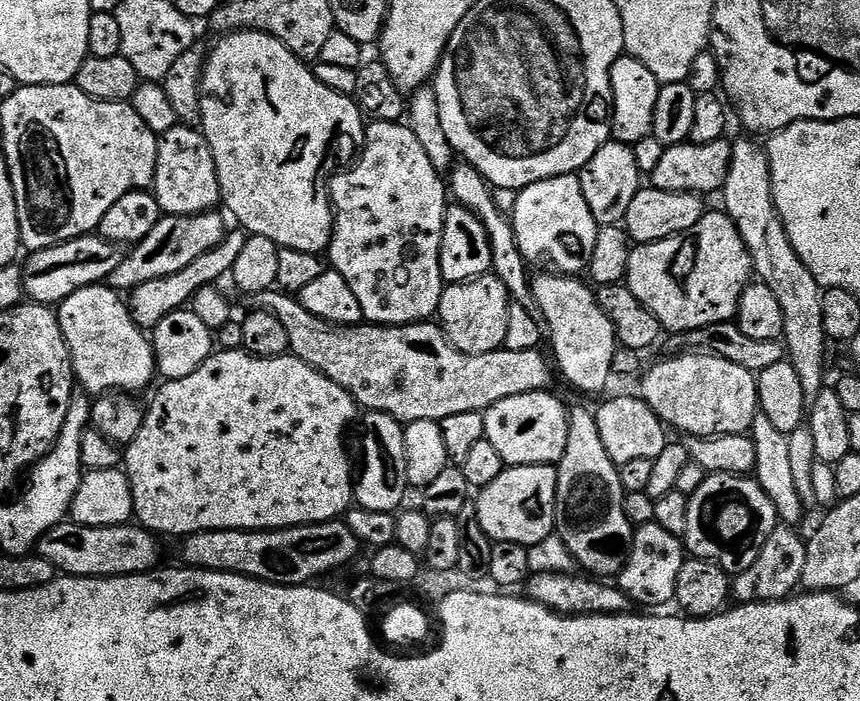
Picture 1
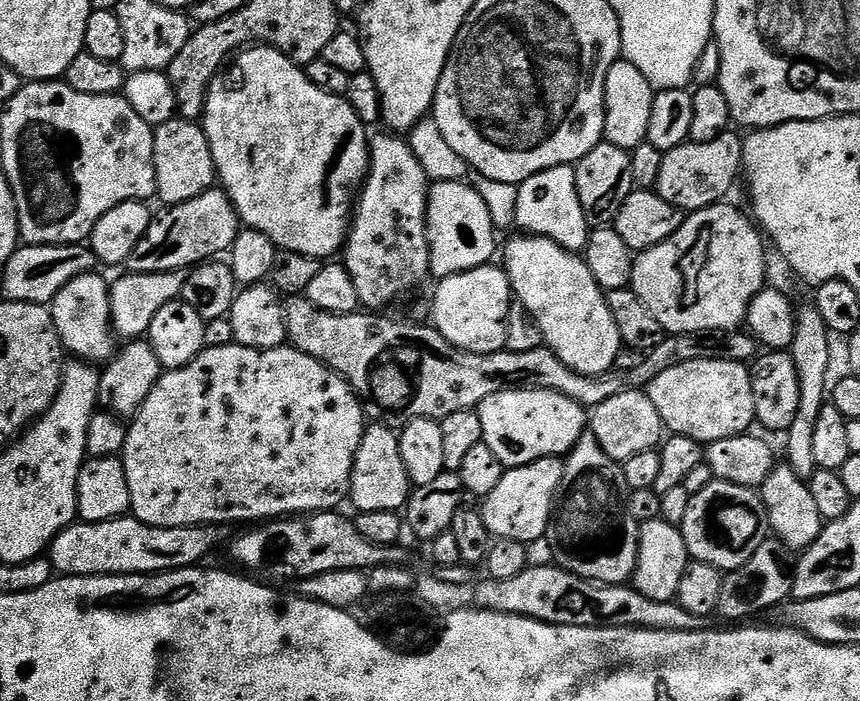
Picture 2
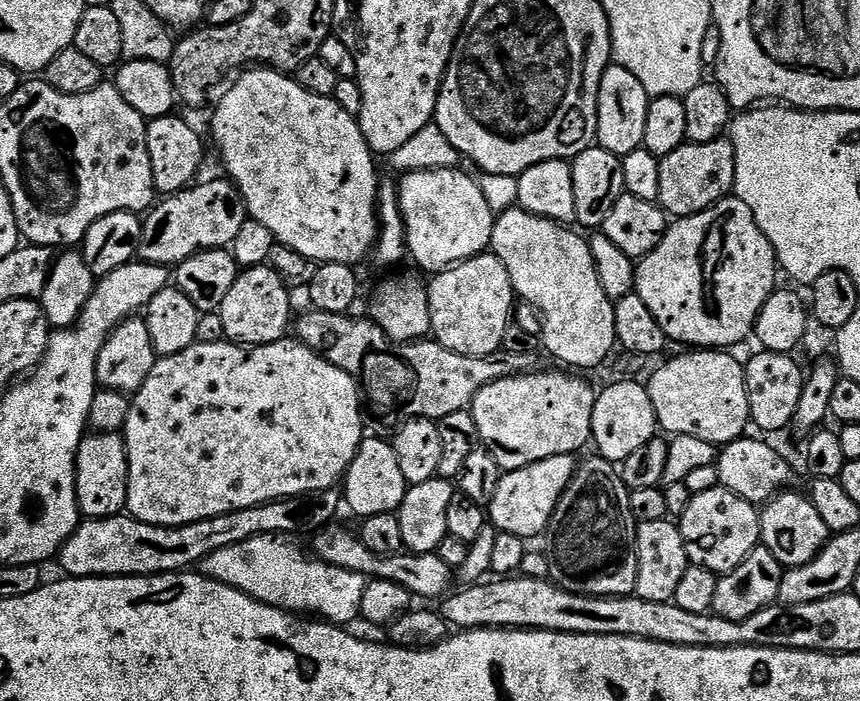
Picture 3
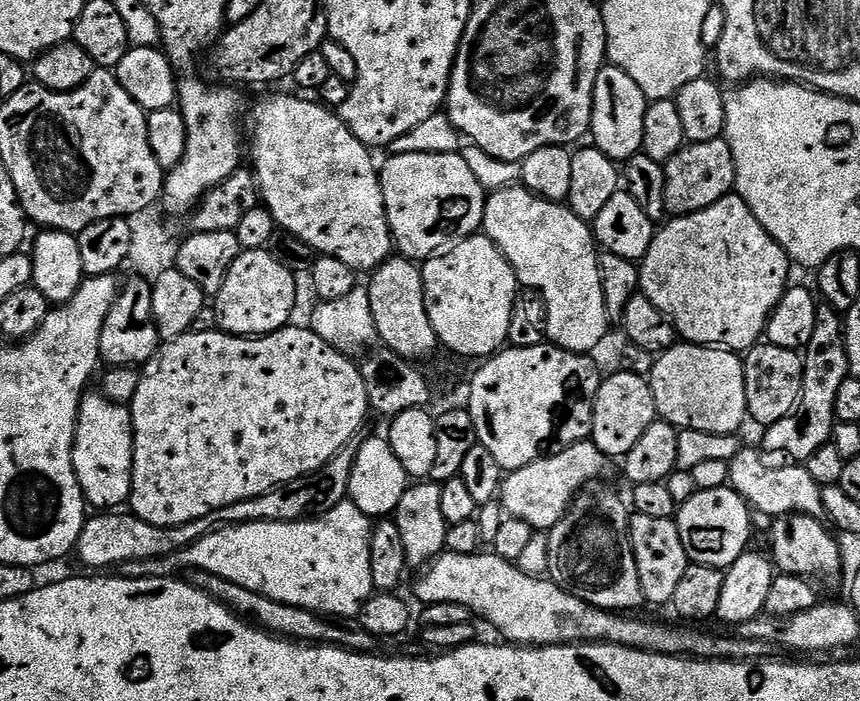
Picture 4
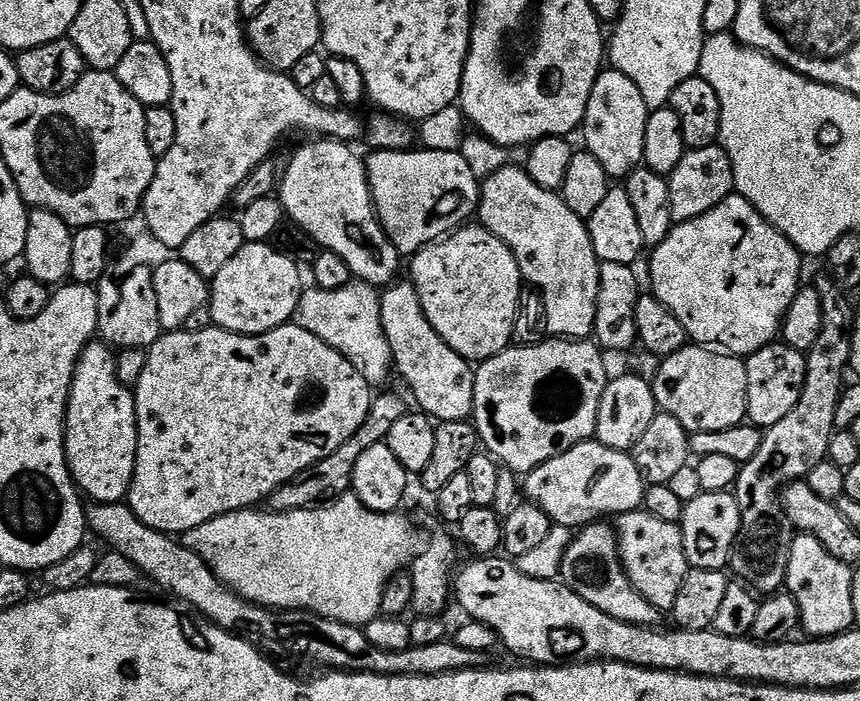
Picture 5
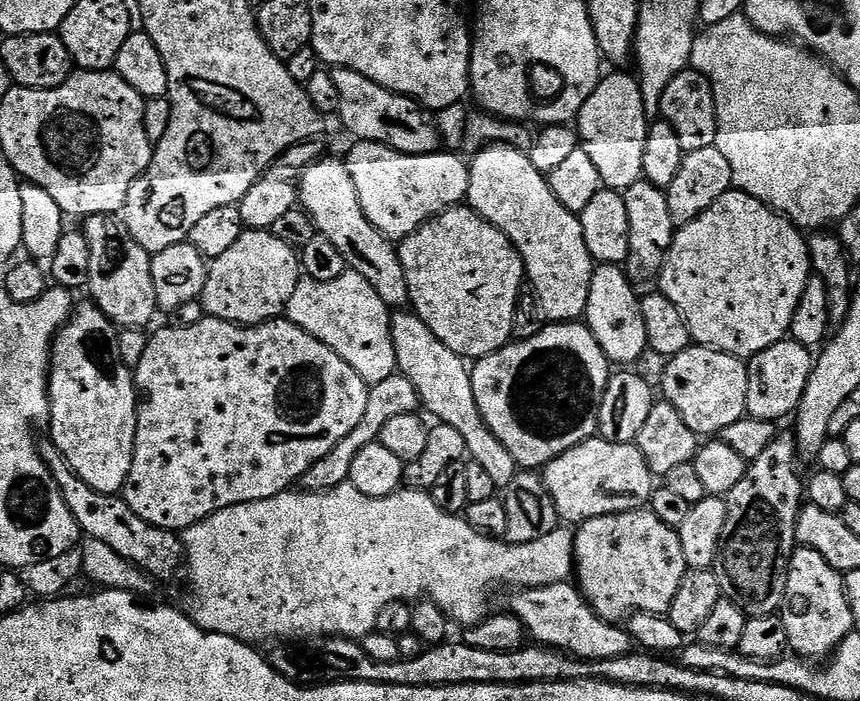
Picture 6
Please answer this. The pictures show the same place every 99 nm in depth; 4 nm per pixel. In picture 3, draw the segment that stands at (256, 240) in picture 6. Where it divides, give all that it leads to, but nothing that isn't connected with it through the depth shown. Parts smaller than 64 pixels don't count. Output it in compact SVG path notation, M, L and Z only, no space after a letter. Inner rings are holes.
M260 265L247 268L239 273L234 286L230 286L230 294L226 294L226 302L222 302L220 316L229 341L255 346L269 344L285 339L290 328L292 316L292 300L290 289L278 278L271 265ZM292 316L292 317L291 317ZM288 319L289 324L288 324Z

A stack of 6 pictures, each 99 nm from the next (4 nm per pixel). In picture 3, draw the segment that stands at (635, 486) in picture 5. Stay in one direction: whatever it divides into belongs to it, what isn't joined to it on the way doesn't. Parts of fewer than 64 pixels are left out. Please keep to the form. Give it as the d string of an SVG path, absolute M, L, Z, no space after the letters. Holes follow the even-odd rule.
M555 456L542 462L534 462L530 466L522 466L513 472L504 472L498 482L498 490L494 494L486 512L490 524L498 532L518 534L525 540L531 541L531 536L543 537L552 523L552 515L566 490L570 479L569 457Z

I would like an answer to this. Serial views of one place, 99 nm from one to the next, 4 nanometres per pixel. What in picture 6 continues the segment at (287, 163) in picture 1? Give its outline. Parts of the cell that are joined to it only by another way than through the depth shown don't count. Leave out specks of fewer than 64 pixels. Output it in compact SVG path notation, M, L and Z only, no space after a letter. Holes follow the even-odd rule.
M321 158L300 176L299 207L310 214L310 218L316 223L317 233L338 249L338 254L342 254L349 269L362 274L362 278L366 278L366 282L370 282L370 286L378 290L378 298L382 298L382 302L386 302L389 309L407 309L410 301L406 270L402 270L397 245L387 240L370 222L370 218L366 218L362 202L358 202L358 190L354 190L354 178L350 178L347 163L343 159L328 159Z

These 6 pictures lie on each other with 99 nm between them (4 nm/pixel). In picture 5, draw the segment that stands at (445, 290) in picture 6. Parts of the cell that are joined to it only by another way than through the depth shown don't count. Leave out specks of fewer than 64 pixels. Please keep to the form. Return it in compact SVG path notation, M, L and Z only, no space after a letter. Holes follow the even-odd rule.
M461 227L411 257L410 281L437 334L469 362L483 362L513 343L522 277L510 246L487 228L472 227Z

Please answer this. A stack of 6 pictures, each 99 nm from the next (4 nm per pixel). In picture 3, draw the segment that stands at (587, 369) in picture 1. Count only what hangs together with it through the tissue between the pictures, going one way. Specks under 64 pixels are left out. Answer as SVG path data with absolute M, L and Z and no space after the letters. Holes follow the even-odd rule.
M519 206L508 208L495 217L490 252L498 257L502 266L506 266L513 293L539 311L544 321L542 344L546 352L548 348L554 359L569 364L564 366L572 370L596 368L600 363L601 367L613 355L618 344L614 330L614 301L606 294L606 290L602 290L602 282L598 282L598 270L591 256L589 241L584 236L580 237L579 231L571 232L568 228L571 227L559 220L547 220Z

